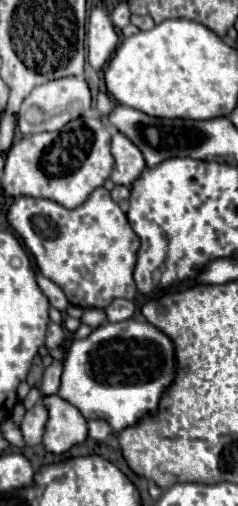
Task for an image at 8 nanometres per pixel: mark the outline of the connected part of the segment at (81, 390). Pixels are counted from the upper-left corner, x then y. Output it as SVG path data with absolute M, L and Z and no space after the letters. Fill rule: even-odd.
M147 320L107 322L87 338L73 340L63 360L59 396L77 406L87 420L105 420L121 432L159 412L159 402L177 376L173 340Z

